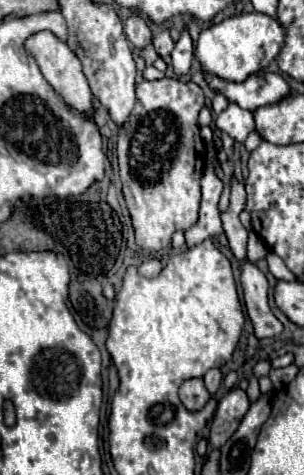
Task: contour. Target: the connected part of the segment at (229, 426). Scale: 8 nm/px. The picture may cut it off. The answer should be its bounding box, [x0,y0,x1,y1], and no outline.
[210,387,250,449]

